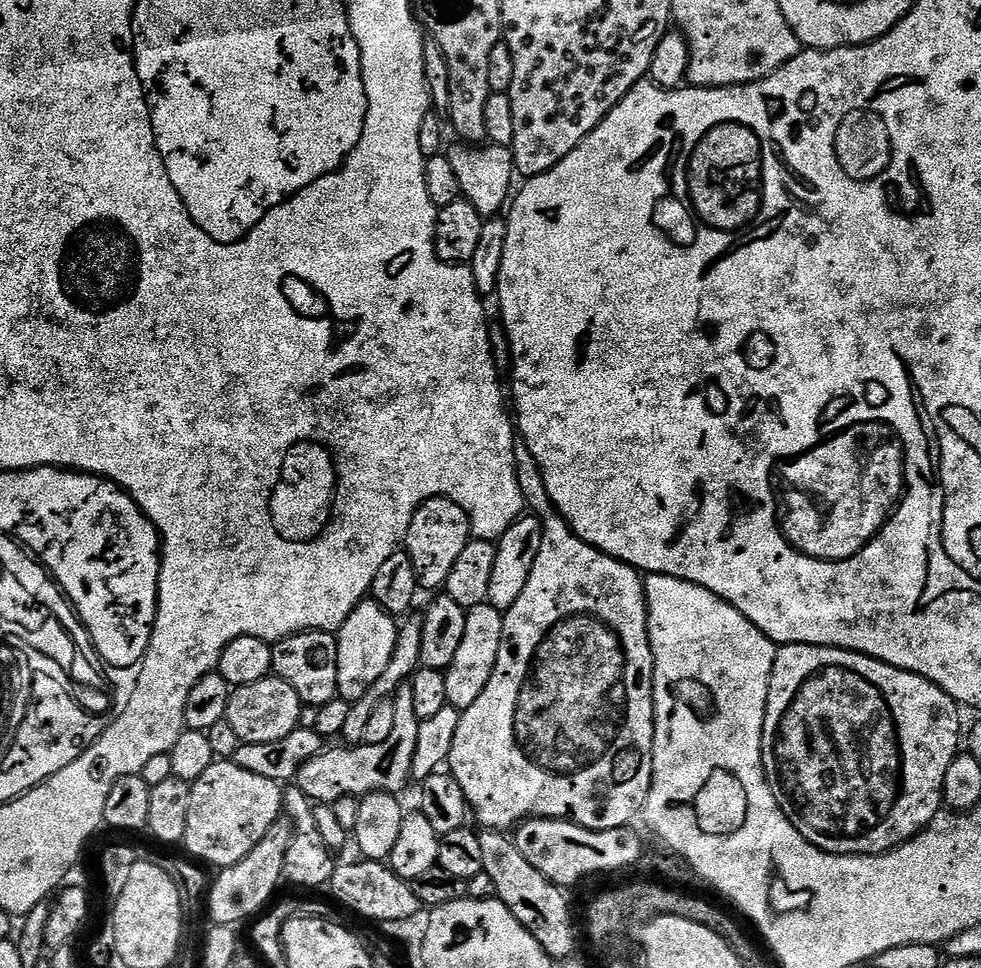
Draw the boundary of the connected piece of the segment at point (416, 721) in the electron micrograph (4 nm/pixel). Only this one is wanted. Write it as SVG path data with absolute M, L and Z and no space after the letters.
M411 683L403 684L396 691L396 721L394 734L386 742L364 744L363 746L341 746L342 748L325 747L302 770L298 770L294 787L302 790L306 798L316 804L331 806L343 796L363 798L371 792L391 792L400 794L407 784L413 783L412 767L414 766L414 746L418 746L420 719L414 714L414 690Z

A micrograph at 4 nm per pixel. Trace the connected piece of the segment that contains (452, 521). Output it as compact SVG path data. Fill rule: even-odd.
M435 496L425 502L425 504L412 515L410 526L407 528L407 531L404 532L403 542L403 547L408 553L410 562L414 562L414 574L416 575L417 585L419 585L421 589L443 589L450 578L450 570L454 570L454 562L458 562L462 550L466 550L468 541L471 539L473 539L472 524L468 520L466 510L462 510L462 506L458 506L452 500L447 500L445 496Z

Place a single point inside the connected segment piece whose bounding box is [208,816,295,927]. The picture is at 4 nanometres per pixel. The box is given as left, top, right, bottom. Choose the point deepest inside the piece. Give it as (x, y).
(241, 890)

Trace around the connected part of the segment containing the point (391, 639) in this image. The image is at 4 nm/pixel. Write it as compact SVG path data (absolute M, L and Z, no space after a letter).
M371 598L363 600L346 618L346 622L335 633L338 642L338 696L339 699L353 702L360 700L386 666L390 666L390 654L394 654L397 617L392 616L378 602Z

